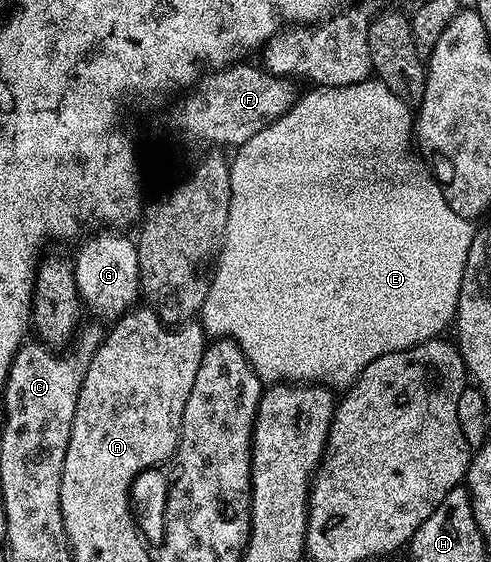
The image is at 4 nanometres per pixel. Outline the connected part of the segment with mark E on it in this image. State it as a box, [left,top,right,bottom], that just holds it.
[199,77,475,389]

